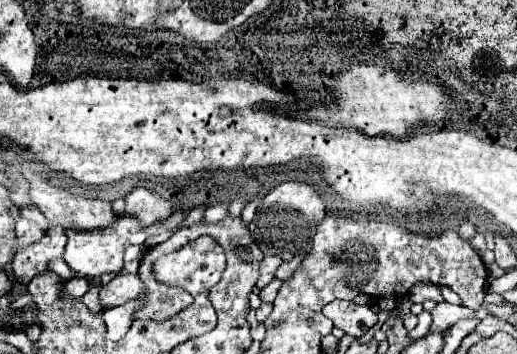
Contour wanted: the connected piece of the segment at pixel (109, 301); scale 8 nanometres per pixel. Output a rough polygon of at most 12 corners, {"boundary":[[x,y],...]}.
{"boundary":[[116,275],[100,289],[102,307],[146,295],[140,277]]}

